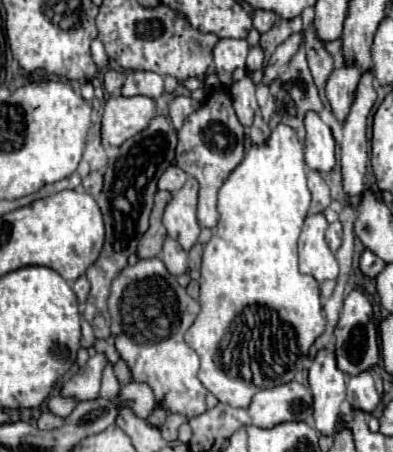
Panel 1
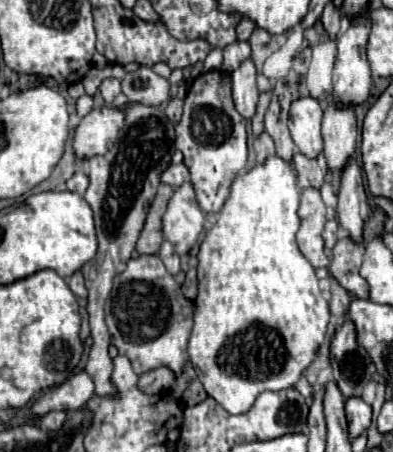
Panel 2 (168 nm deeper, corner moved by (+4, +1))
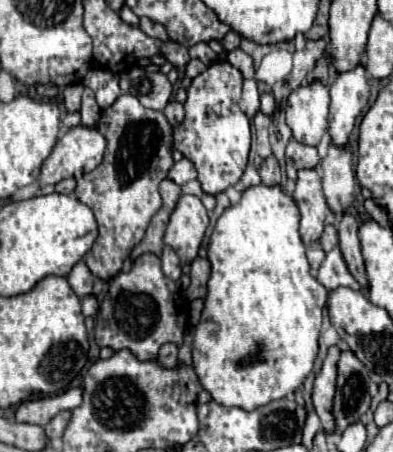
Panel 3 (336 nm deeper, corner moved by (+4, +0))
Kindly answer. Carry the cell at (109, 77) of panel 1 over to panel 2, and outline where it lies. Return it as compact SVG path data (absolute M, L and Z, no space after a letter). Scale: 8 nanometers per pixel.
M105 79L99 89L101 89L103 99L105 99L107 103L113 103L113 99L121 93L121 83L119 83L119 79Z

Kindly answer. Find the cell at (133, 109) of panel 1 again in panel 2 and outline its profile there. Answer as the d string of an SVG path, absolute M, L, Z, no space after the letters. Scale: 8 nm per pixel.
M101 105L85 115L75 131L75 153L79 157L103 155L117 141L119 129L123 127L125 111L115 105Z

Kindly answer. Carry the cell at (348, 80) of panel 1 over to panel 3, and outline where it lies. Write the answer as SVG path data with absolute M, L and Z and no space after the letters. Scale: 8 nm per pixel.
M329 146L329 152L321 164L323 170L323 194L329 210L335 216L345 214L355 200L355 172L351 166L349 146Z

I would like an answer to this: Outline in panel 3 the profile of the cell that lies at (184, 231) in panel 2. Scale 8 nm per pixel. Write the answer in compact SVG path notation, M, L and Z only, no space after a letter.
M183 194L165 230L165 244L179 254L181 264L191 264L195 260L207 226L209 216L201 200Z

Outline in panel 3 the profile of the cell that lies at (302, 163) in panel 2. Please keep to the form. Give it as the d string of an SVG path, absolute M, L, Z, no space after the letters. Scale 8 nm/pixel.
M291 140L287 144L285 164L287 164L287 178L289 180L297 178L297 170L315 168L317 162L319 160L317 160L317 148L315 146L307 146L307 144L301 144L297 140Z

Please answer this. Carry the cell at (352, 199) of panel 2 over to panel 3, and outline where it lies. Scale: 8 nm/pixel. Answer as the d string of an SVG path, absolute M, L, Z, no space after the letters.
M349 212L343 214L337 234L339 234L339 248L343 254L343 260L347 262L347 268L351 270L353 278L361 284L361 290L369 288L367 282L367 274L365 274L365 266L363 266L363 256L361 256L361 244L359 244L359 222L355 216L351 216Z

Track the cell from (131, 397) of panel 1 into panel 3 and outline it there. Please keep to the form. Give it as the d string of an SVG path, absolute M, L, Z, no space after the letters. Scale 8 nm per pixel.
M167 342L167 344L163 344L161 346L161 350L159 350L159 362L163 364L163 366L167 366L167 368L173 368L175 364L177 364L177 346L173 344L173 342Z

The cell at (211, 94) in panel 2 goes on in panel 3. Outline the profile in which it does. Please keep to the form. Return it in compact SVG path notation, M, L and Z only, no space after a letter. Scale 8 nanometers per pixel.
M227 60L209 64L201 74L193 78L191 86L187 88L185 120L173 130L175 150L179 150L195 164L201 188L207 194L219 194L237 184L247 166L251 130L247 114L239 108L241 84L241 72Z

